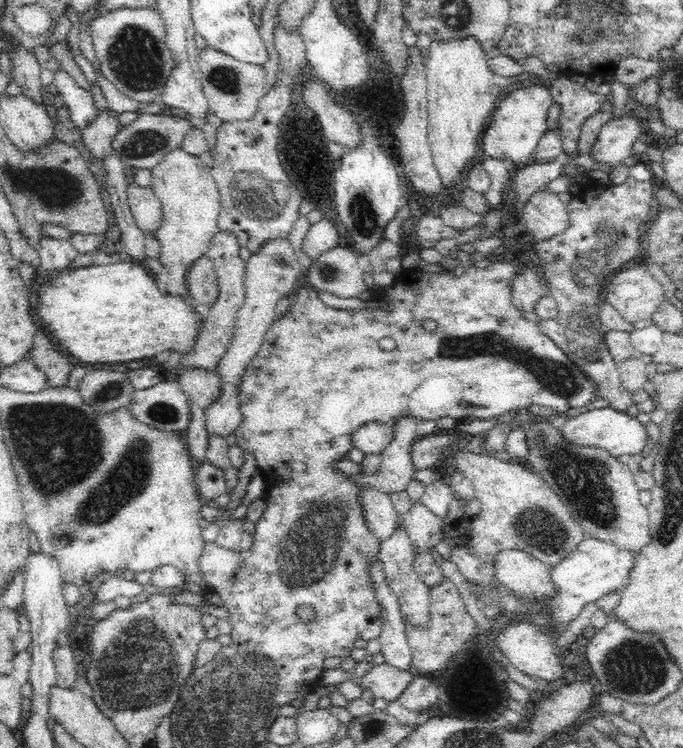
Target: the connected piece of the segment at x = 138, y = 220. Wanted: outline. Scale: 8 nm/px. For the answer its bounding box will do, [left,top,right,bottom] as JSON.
[126,183,162,234]

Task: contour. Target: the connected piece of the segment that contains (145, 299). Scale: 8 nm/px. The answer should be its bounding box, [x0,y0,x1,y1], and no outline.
[39,261,206,365]

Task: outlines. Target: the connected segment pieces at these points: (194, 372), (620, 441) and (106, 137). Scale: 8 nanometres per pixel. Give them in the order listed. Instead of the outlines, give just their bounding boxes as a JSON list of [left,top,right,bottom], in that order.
[[175,368,221,408],[558,407,648,457],[81,109,120,162]]

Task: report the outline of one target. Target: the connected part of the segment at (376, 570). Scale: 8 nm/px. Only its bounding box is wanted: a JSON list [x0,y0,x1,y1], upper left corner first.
[368,558,412,670]

